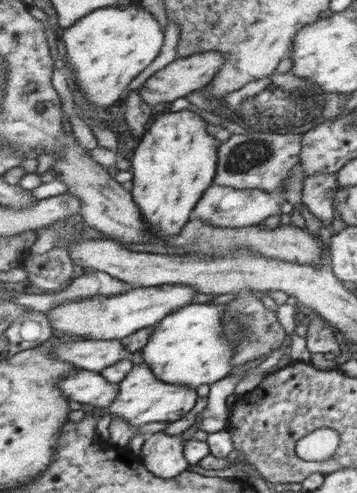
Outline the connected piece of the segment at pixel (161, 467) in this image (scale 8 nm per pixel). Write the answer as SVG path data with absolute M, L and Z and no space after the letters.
M156 433L146 436L141 444L140 457L143 464L158 477L178 477L191 466L185 456L185 441L182 435Z

